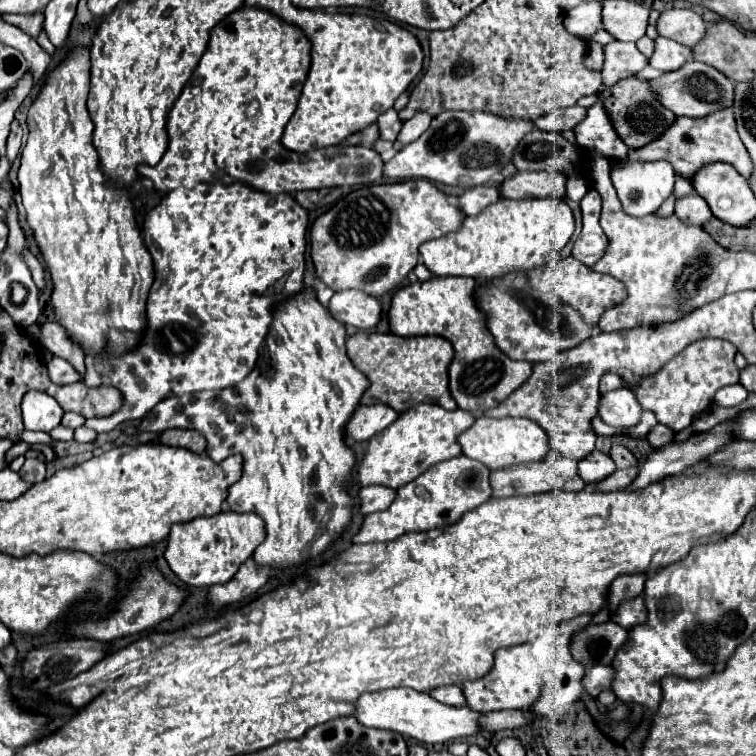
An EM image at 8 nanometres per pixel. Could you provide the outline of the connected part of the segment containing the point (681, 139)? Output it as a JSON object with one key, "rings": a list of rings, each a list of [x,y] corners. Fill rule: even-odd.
{"rings":[[[721,110],[715,114],[709,114],[705,118],[677,118],[675,124],[671,128],[665,130],[665,134],[657,140],[653,140],[651,144],[637,148],[637,150],[629,150],[627,154],[627,162],[653,162],[653,160],[667,160],[675,174],[681,178],[691,180],[693,174],[697,174],[697,170],[701,166],[707,166],[709,162],[729,162],[743,178],[749,180],[749,174],[753,174],[753,162],[735,130],[735,118],[731,110]]]}

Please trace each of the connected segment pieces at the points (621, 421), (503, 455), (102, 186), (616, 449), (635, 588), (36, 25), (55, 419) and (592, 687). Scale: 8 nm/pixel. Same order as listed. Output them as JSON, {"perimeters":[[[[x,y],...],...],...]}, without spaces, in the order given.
{"perimeters":[[[[629,388],[607,392],[599,400],[599,416],[609,426],[617,426],[617,428],[637,426],[637,422],[641,420],[641,414],[643,414],[643,408]]],[[[479,416],[475,424],[459,436],[459,444],[463,454],[483,462],[489,470],[503,470],[509,466],[525,464],[525,462],[539,462],[549,454],[549,436],[539,424],[527,418],[487,418]]],[[[81,48],[75,50],[47,76],[43,90],[29,108],[29,138],[21,154],[19,192],[23,196],[27,224],[33,232],[33,240],[41,252],[45,268],[51,274],[53,292],[49,304],[57,322],[67,330],[67,336],[77,346],[81,346],[85,354],[91,354],[93,358],[117,358],[141,344],[141,336],[147,326],[145,306],[151,284],[155,280],[155,268],[135,224],[129,194],[125,190],[117,190],[113,184],[109,186],[99,170],[97,152],[91,144],[93,122],[85,106],[87,94],[89,52]]],[[[613,444],[609,456],[617,464],[617,468],[627,468],[627,466],[635,466],[637,464],[637,458],[625,446],[621,446],[621,444]]],[[[633,574],[633,576],[621,576],[613,582],[613,586],[609,588],[609,612],[615,614],[617,606],[623,600],[633,600],[643,592],[643,584],[645,584],[645,576],[643,574]]],[[[3,14],[1,16],[5,22],[15,24],[17,28],[21,28],[25,34],[29,34],[31,38],[37,38],[41,28],[43,28],[43,14],[31,14],[31,16],[19,16],[19,14]]],[[[27,392],[23,398],[23,422],[25,430],[41,430],[51,432],[55,426],[59,426],[63,418],[63,408],[45,392]]],[[[607,664],[607,666],[593,666],[593,668],[585,670],[585,676],[583,676],[581,684],[585,686],[585,692],[595,698],[599,692],[611,690],[613,678],[615,678],[615,670],[613,670],[611,664]]]]}

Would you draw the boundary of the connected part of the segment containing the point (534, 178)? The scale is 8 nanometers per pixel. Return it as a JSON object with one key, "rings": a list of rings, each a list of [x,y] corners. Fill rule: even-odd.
{"rings":[[[517,172],[511,180],[503,180],[501,194],[511,200],[525,198],[565,198],[565,176],[559,172]]]}

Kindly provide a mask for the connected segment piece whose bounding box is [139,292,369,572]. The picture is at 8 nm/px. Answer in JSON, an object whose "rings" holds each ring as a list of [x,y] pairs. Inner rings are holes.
{"rings":[[[305,292],[275,308],[271,330],[265,338],[269,362],[257,362],[253,374],[231,388],[205,390],[165,398],[143,420],[141,432],[163,432],[169,428],[197,430],[207,438],[207,456],[221,462],[233,454],[243,458],[243,476],[229,486],[227,504],[233,512],[255,512],[265,520],[267,538],[255,550],[253,560],[273,572],[289,570],[325,550],[345,532],[355,512],[355,500],[349,494],[355,470],[355,452],[345,442],[345,424],[369,388],[369,378],[357,372],[345,348],[345,326],[337,322],[327,306]]]}

